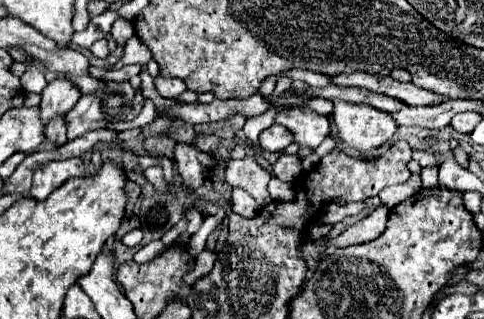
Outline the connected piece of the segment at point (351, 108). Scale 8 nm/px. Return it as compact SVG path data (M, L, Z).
M334 99L332 117L342 143L366 153L384 145L398 127L388 113L366 103L348 103L344 99Z

